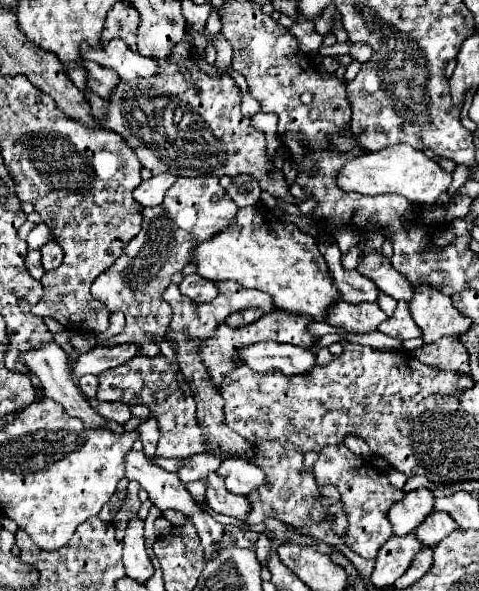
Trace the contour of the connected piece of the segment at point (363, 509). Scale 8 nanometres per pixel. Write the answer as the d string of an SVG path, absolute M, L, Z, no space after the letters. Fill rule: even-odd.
M343 443L323 447L323 451L319 453L319 459L313 465L313 473L315 473L317 485L331 483L341 493L343 511L347 517L347 531L343 537L345 545L365 559L375 559L379 547L393 535L391 523L387 519L387 511L393 503L401 501L405 493L393 487L387 475L381 469L377 469L369 459L363 459L351 453Z

